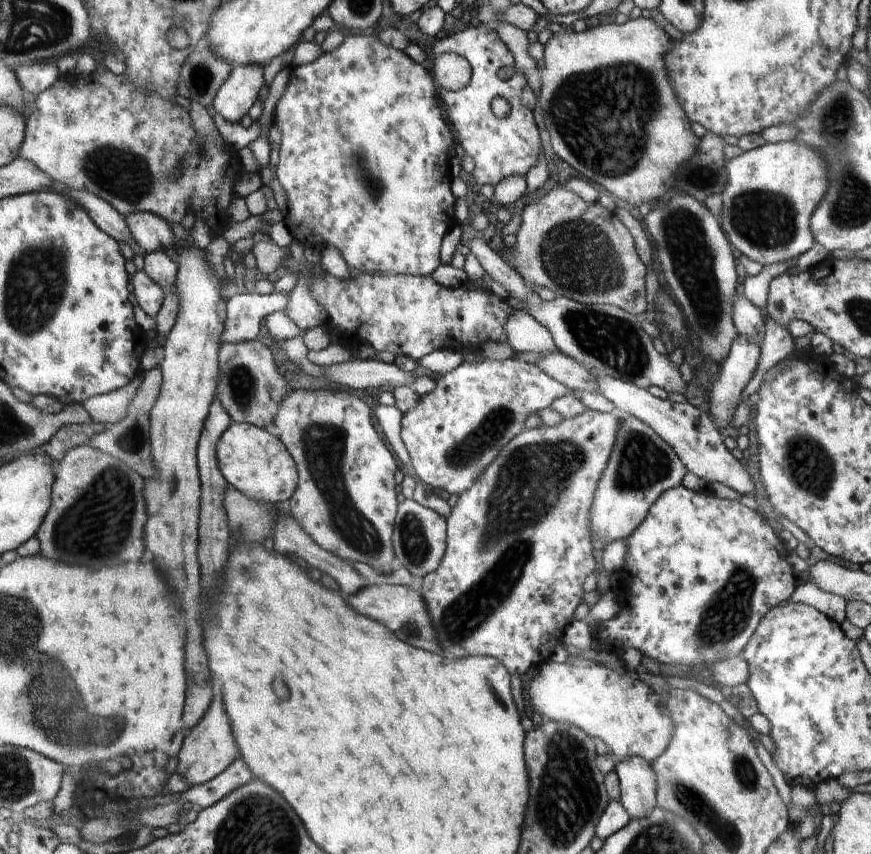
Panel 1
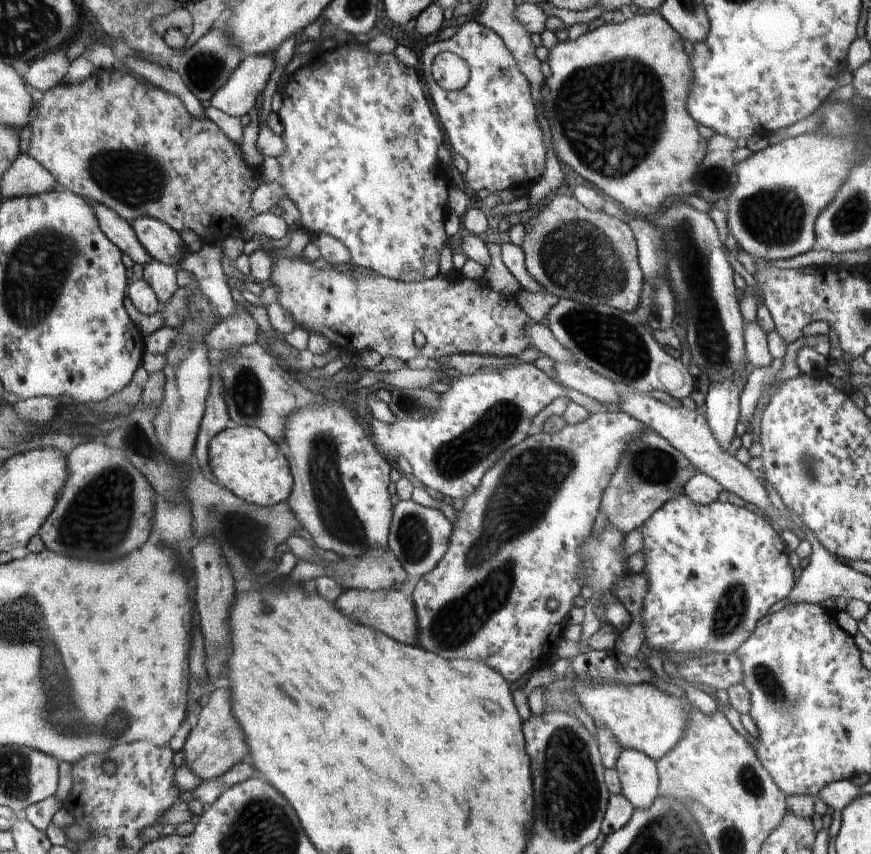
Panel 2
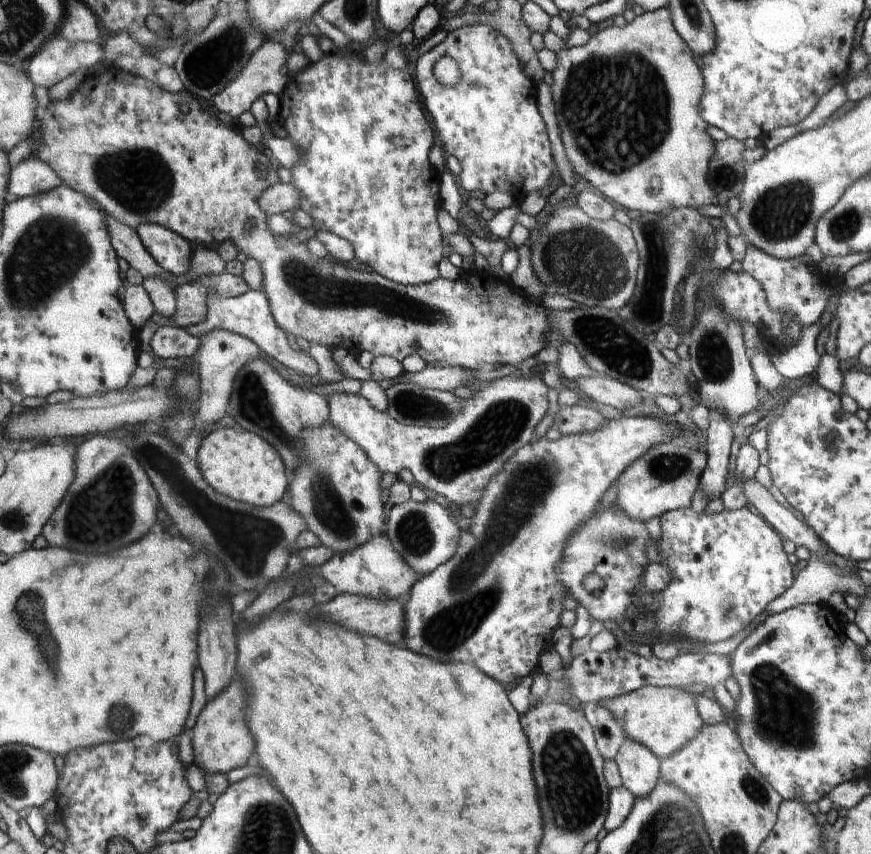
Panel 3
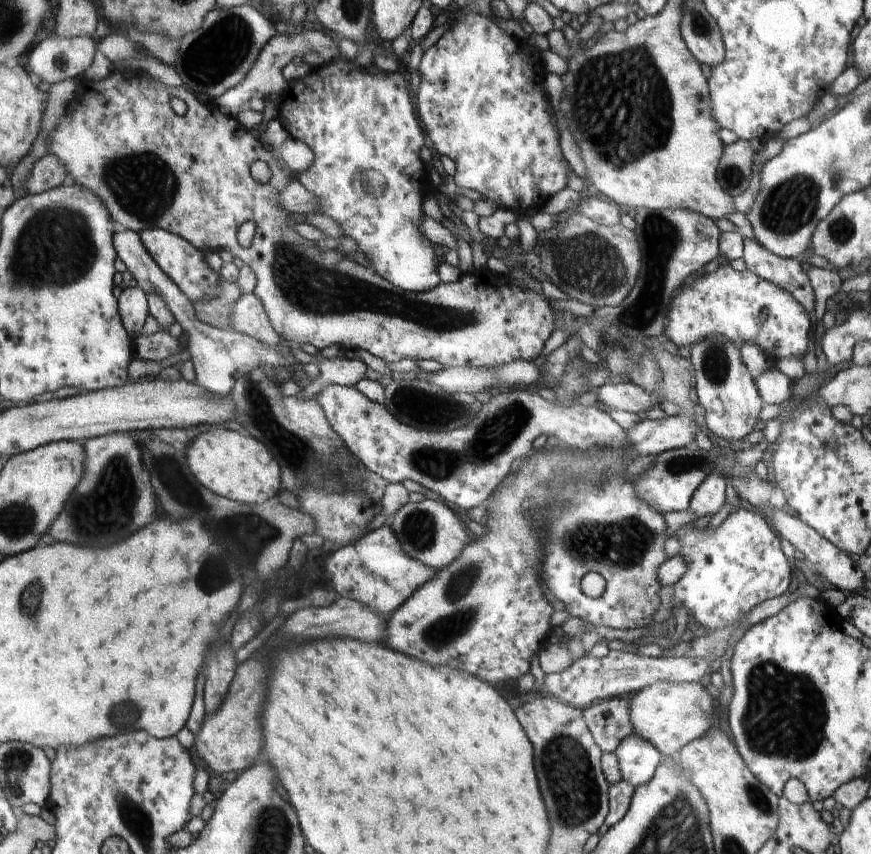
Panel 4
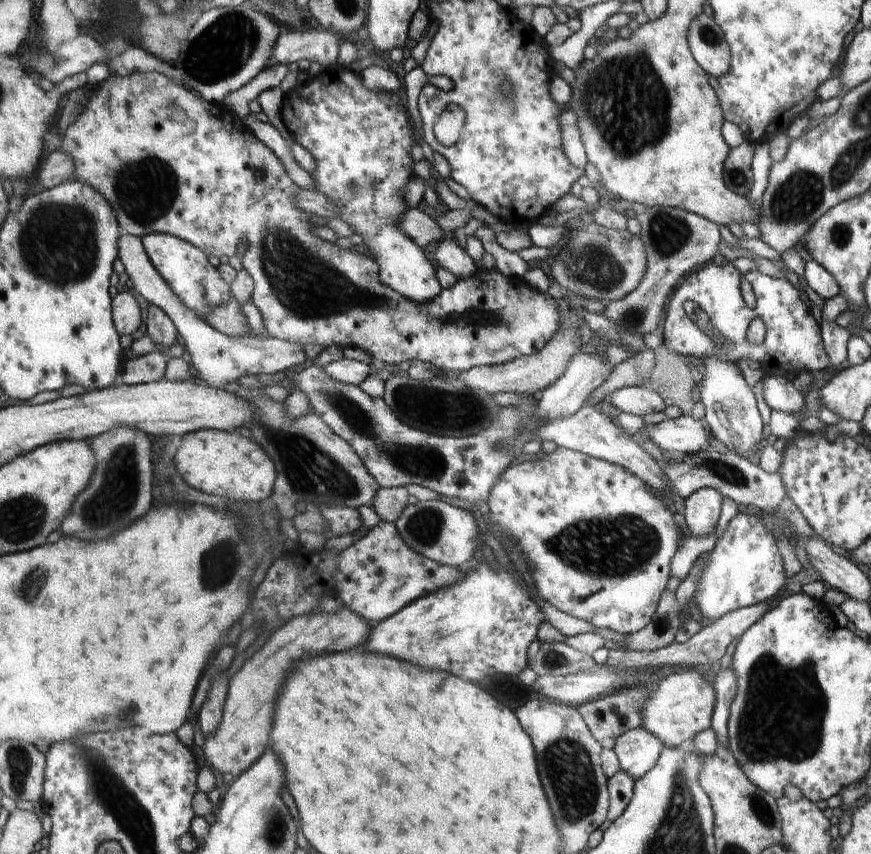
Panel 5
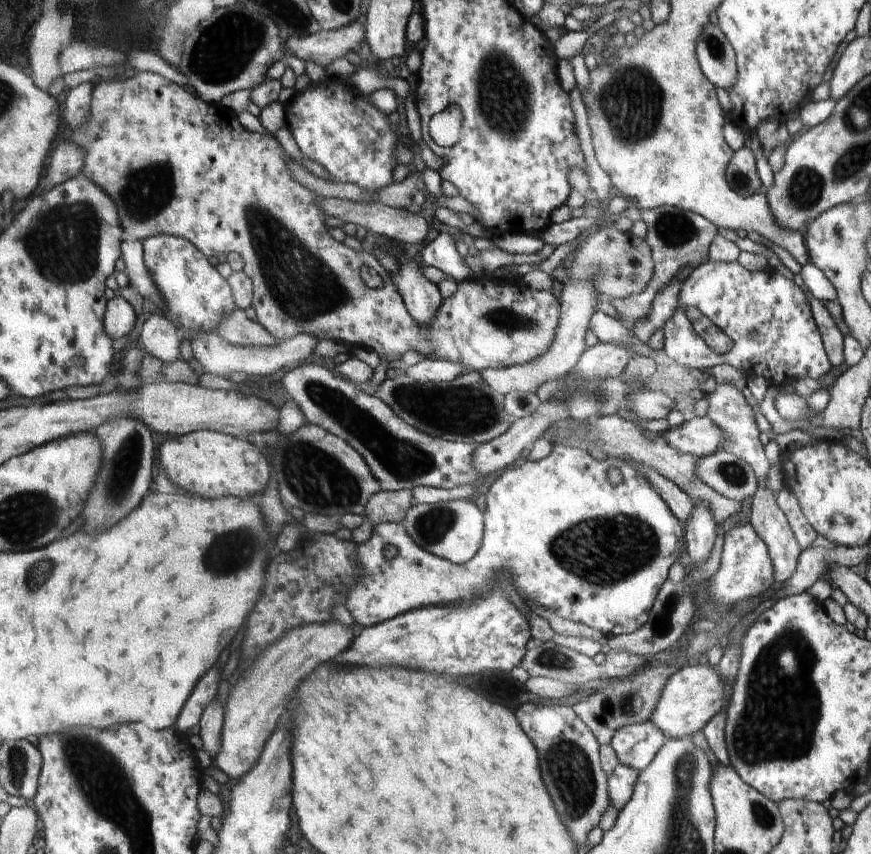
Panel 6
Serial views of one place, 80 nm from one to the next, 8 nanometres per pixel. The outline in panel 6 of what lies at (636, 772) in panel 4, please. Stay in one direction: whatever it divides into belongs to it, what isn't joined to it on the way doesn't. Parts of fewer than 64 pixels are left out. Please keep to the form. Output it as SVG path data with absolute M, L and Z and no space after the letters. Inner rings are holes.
M648 719L618 727L609 743L620 763L641 772L653 761L667 739L654 722Z

